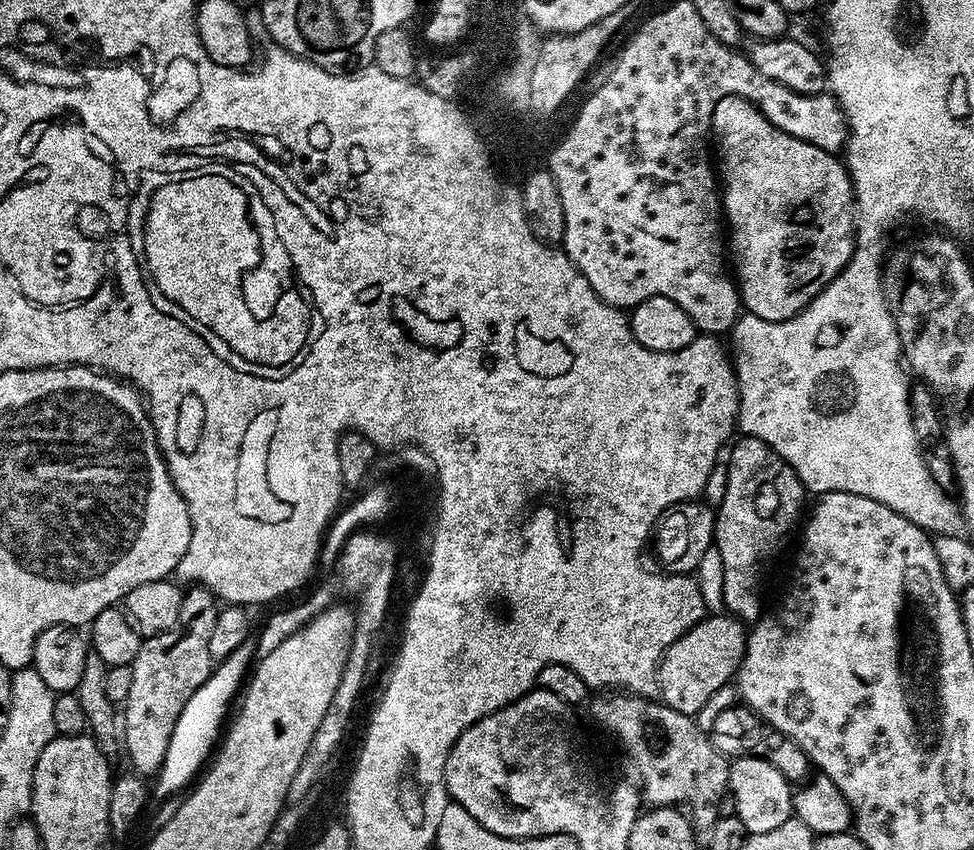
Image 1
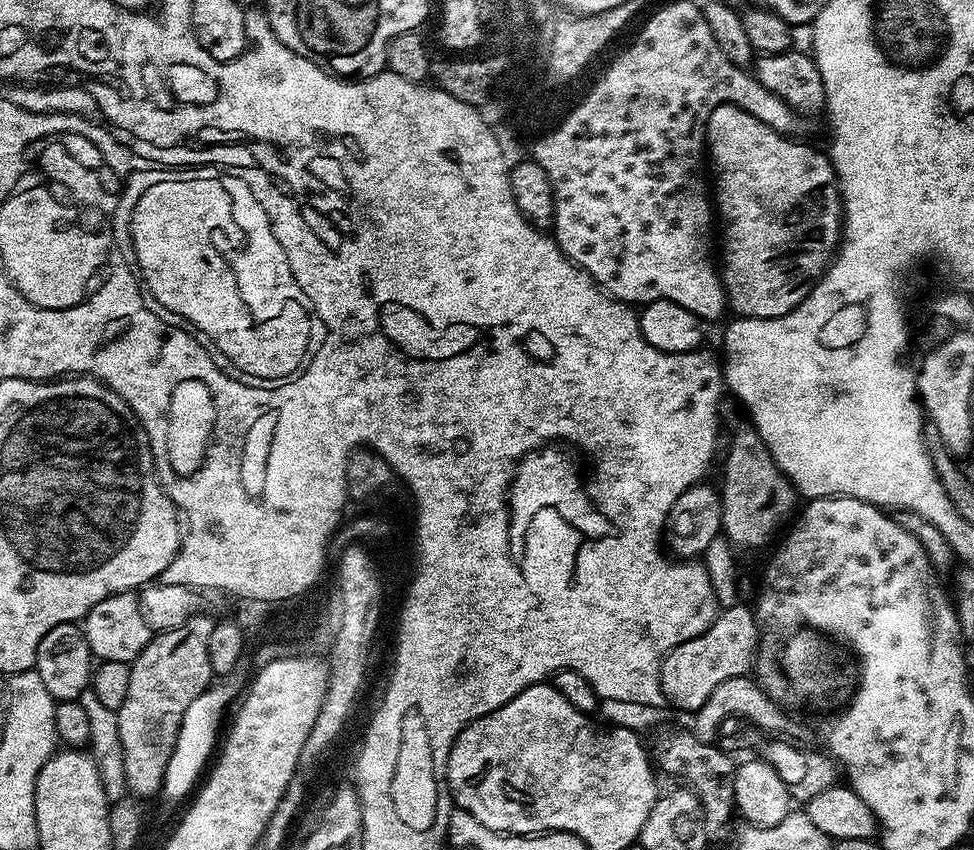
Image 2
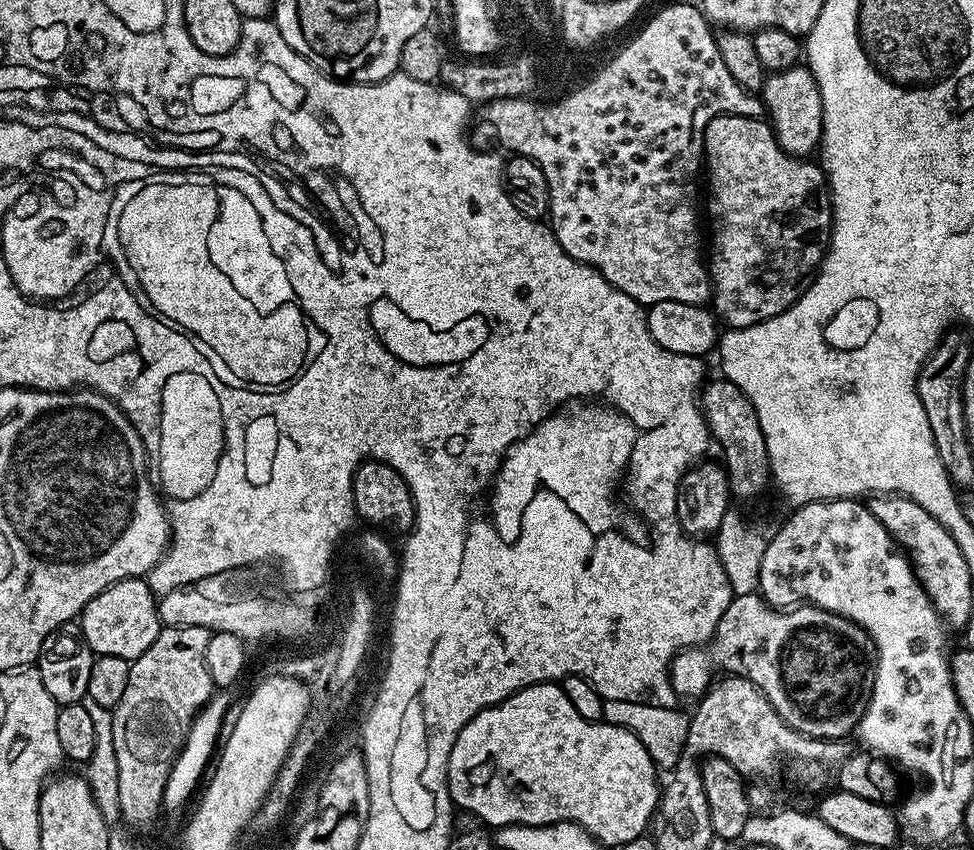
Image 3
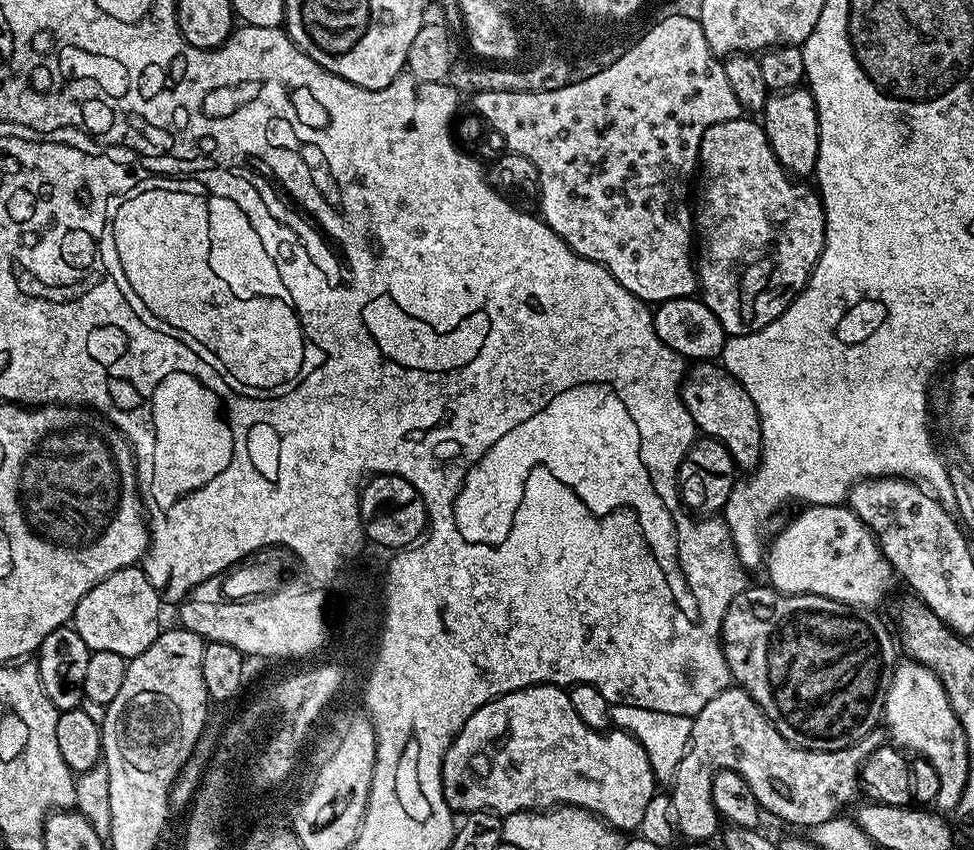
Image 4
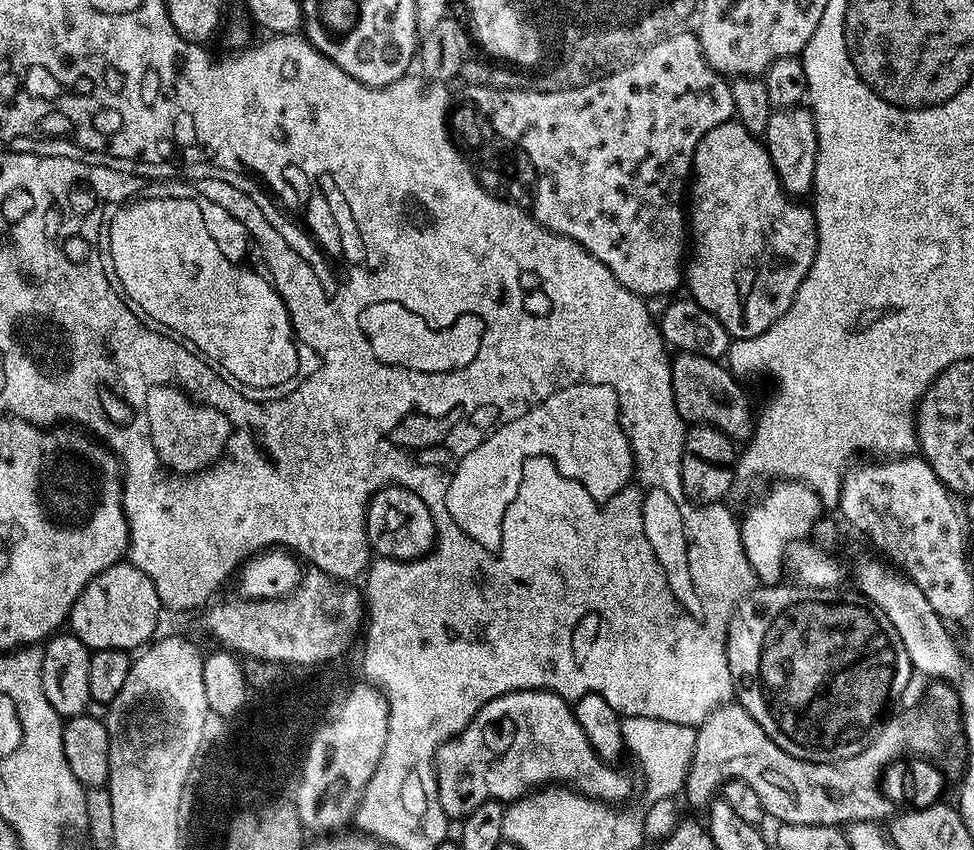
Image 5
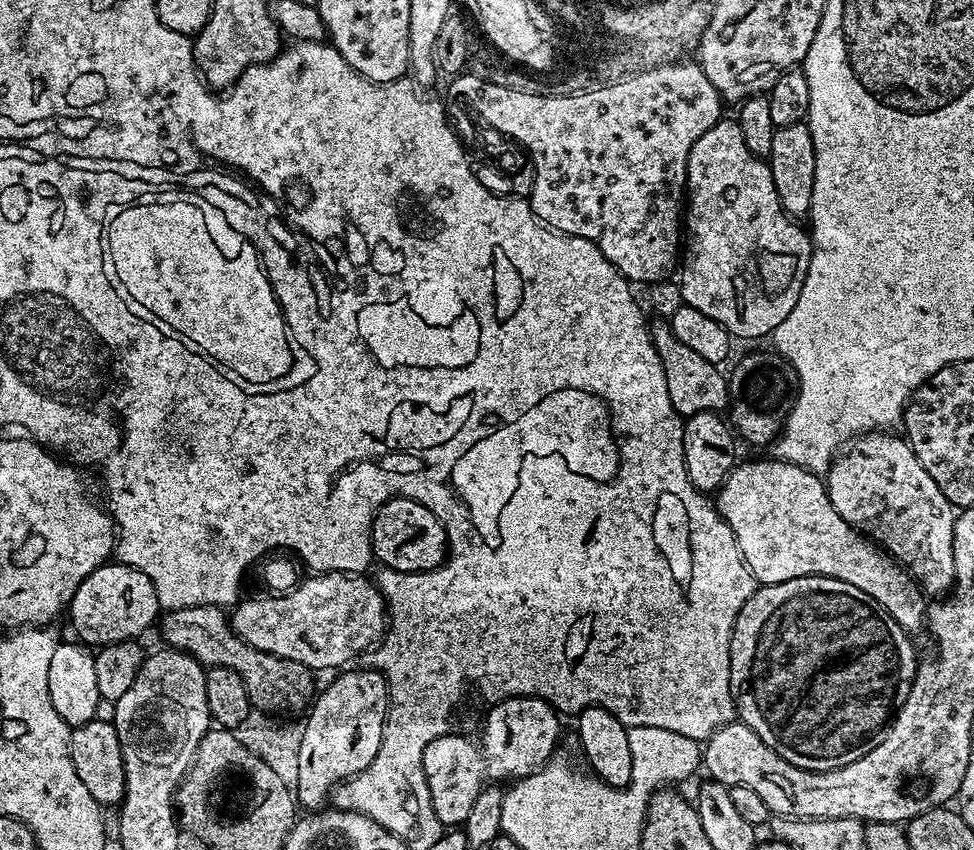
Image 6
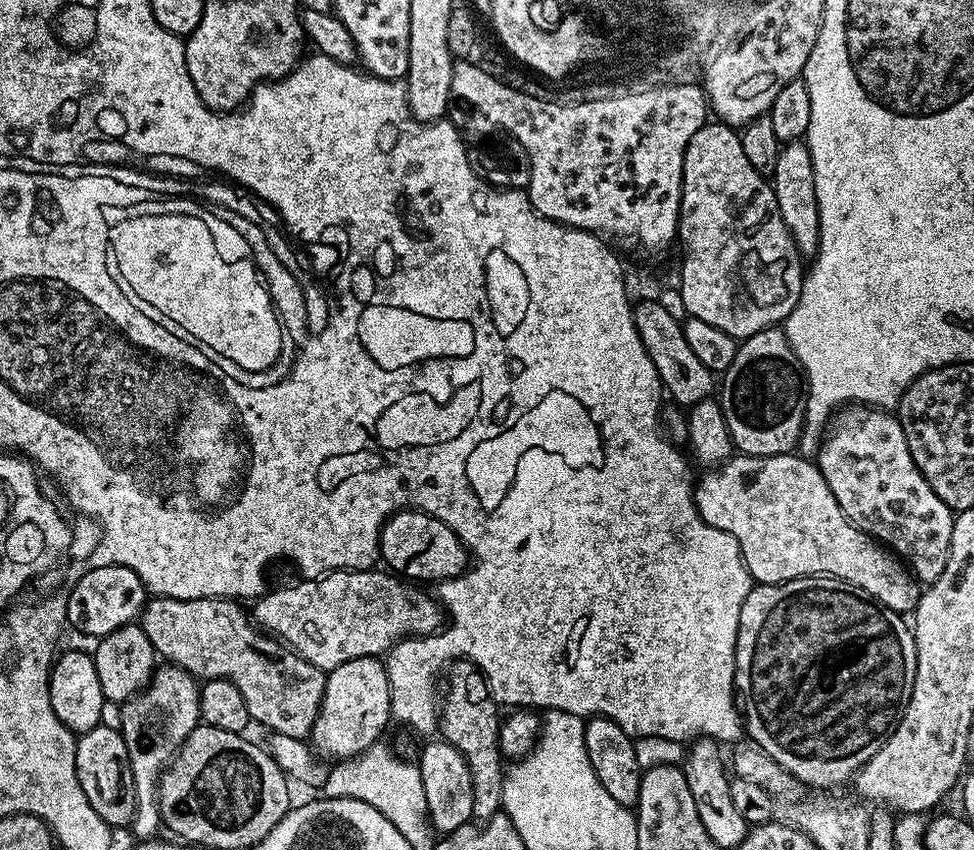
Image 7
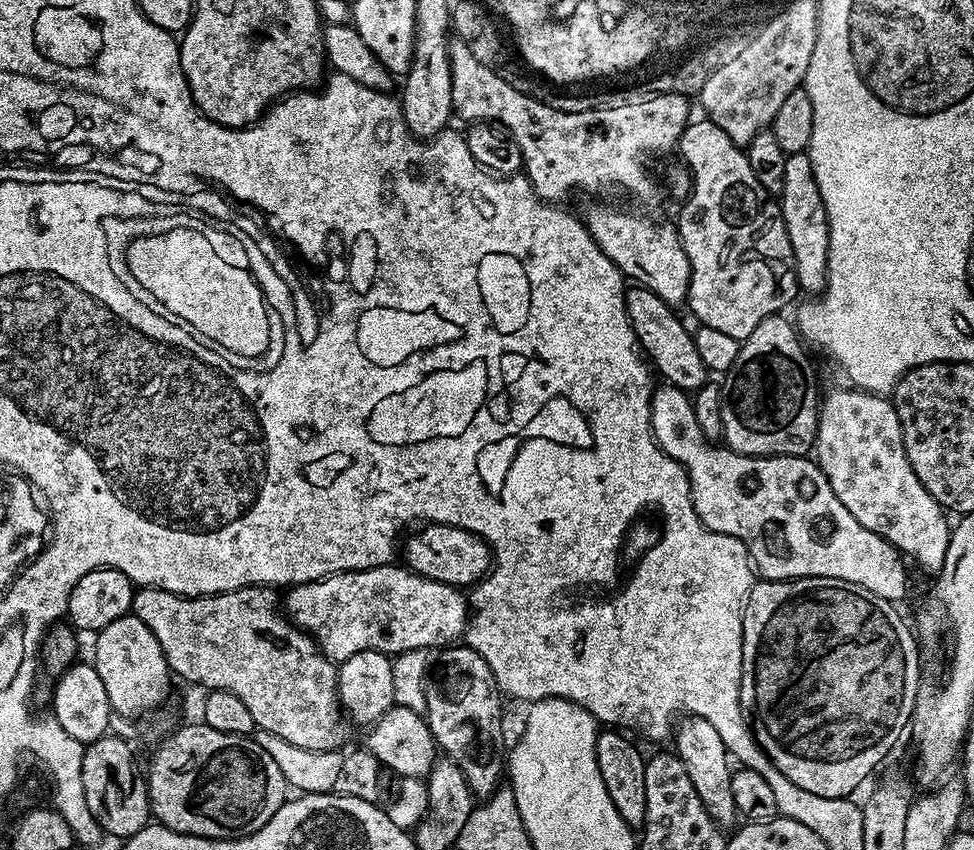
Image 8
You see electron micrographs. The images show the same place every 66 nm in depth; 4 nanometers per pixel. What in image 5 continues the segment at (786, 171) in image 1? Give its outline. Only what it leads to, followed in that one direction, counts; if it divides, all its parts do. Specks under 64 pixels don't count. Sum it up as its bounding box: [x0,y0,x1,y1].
[686,118,816,340]

